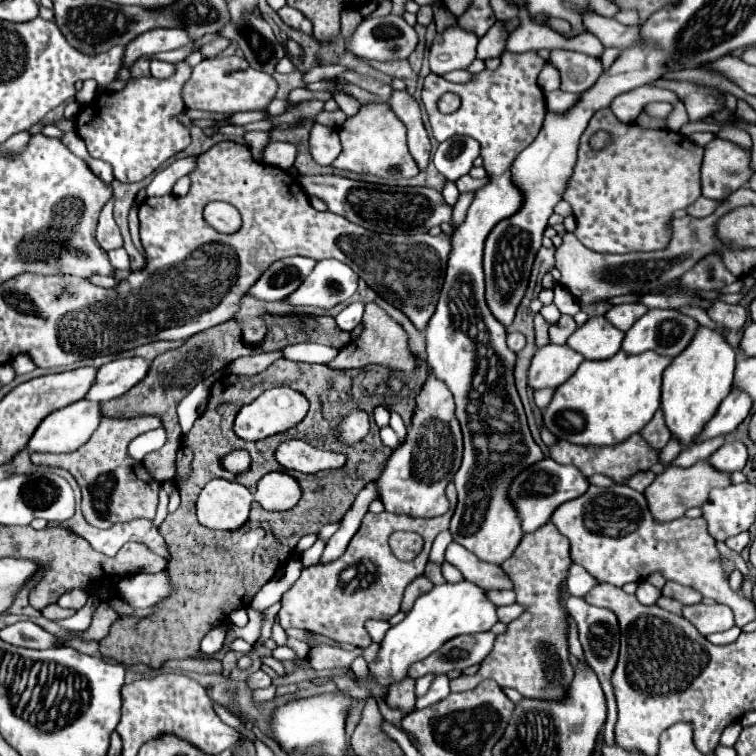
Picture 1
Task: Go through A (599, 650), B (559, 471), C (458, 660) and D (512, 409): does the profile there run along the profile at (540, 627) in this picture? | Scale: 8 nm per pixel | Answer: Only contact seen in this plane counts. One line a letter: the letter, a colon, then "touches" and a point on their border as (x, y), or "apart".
A: touches (565, 608)
B: touches (537, 528)
C: touches (490, 651)
D: touches (514, 549)

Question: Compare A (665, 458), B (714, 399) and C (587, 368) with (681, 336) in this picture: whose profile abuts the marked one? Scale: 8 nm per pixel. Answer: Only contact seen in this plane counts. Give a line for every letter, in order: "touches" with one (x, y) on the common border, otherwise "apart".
A: apart
B: touches (687, 344)
C: touches (646, 350)

